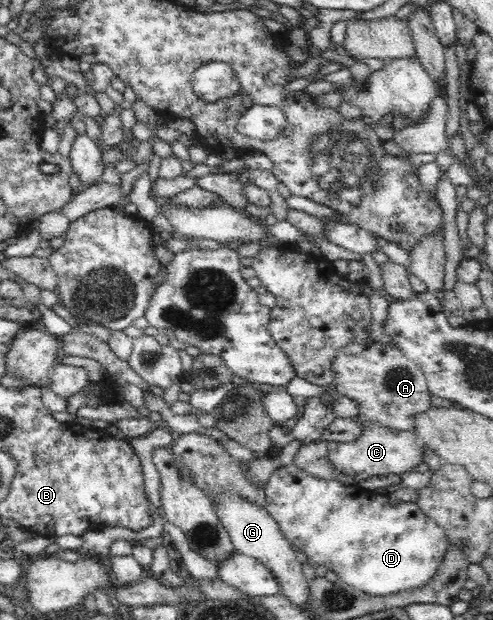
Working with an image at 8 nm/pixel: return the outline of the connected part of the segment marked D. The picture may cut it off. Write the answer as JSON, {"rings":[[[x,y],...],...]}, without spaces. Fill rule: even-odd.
{"rings":[[[290,463],[275,469],[268,479],[265,494],[266,505],[264,507],[277,521],[281,532],[283,532],[285,538],[287,538],[295,550],[305,552],[309,562],[314,566],[323,564],[327,568],[327,571],[336,573],[341,583],[345,583],[355,588],[355,590],[371,596],[387,596],[387,594],[395,594],[395,592],[409,592],[409,590],[415,590],[415,588],[423,588],[423,586],[432,582],[432,579],[438,574],[439,566],[441,562],[443,562],[449,547],[449,537],[447,537],[447,533],[445,533],[445,528],[439,525],[433,517],[429,517],[427,513],[423,513],[417,503],[400,502],[395,498],[394,494],[378,493],[376,490],[363,489],[358,485],[345,486],[338,480],[321,480],[305,472],[305,470],[299,468],[295,463]]]}

